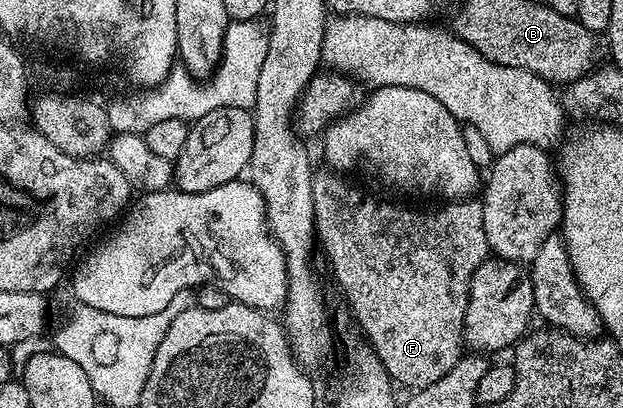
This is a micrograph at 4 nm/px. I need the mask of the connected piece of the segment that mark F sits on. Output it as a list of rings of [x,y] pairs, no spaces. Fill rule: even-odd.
[[[328,167],[314,172],[311,199],[320,248],[325,248],[333,277],[361,324],[364,340],[379,355],[390,378],[398,386],[410,385],[413,391],[422,389],[435,383],[435,379],[443,379],[463,355],[469,284],[479,263],[491,253],[487,231],[483,231],[483,207],[477,199],[453,199],[434,213],[424,213],[421,209],[404,209],[380,201],[349,181],[352,180]]]

